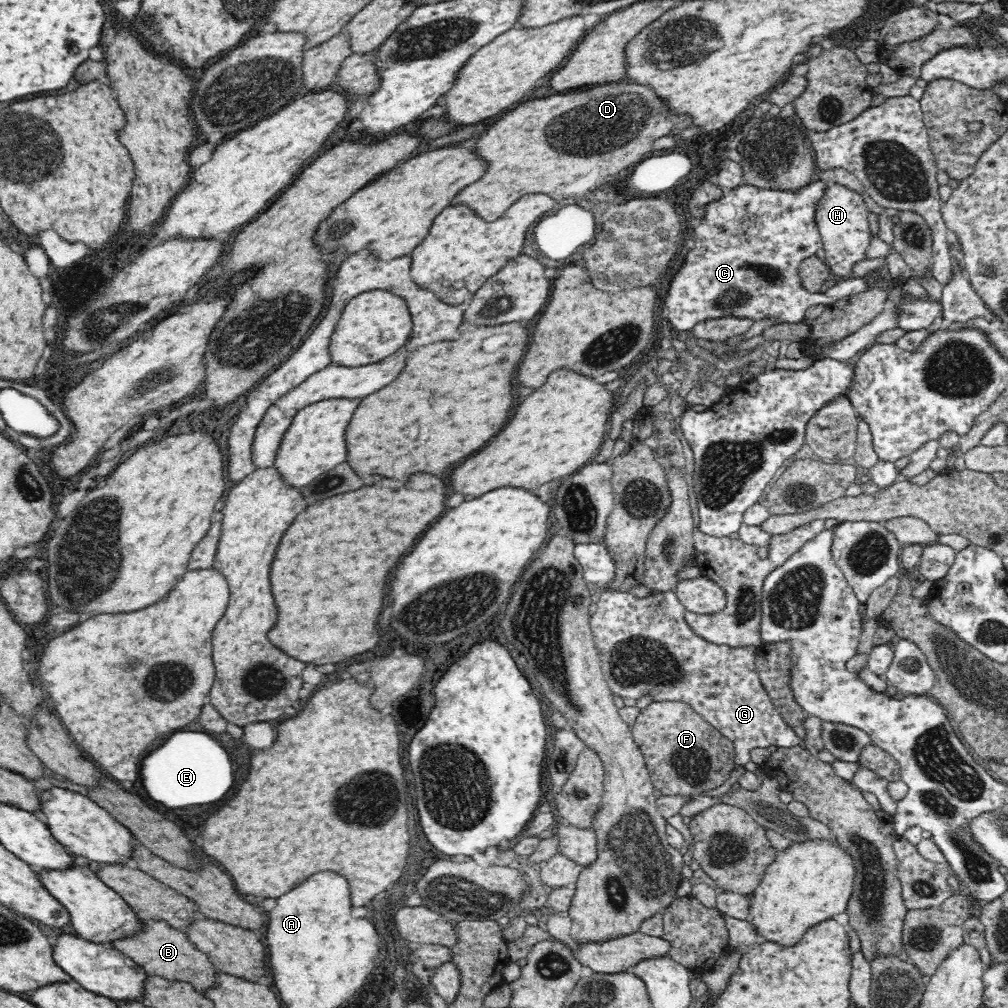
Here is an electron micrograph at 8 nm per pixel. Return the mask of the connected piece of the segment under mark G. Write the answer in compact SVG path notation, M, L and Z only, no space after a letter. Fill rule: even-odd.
M606 590L602 592L598 602L597 608L594 614L589 618L589 625L593 632L593 642L601 657L601 669L604 674L604 678L608 683L608 687L613 694L618 694L624 698L640 698L644 694L650 694L656 700L679 700L689 704L698 714L701 714L714 728L718 729L721 734L730 739L735 746L735 764L744 766L750 756L750 751L754 748L768 748L768 746L777 746L782 748L792 748L798 745L802 745L801 738L794 732L792 727L788 726L780 713L774 709L772 701L764 685L758 678L756 672L755 661L757 658L757 650L754 646L748 647L730 647L728 645L716 645L708 642L708 640L698 637L696 633L691 629L691 626L685 621L686 607L678 601L678 597L675 596L674 591L666 590L666 592L652 591L652 594L648 594L645 597L636 597L628 592L618 592L617 590Z

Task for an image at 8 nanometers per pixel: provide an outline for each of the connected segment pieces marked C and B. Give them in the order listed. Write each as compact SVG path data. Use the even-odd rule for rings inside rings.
M818 180L814 183L806 184L806 186L800 186L798 190L788 190L787 188L786 190L783 188L758 188L753 184L744 182L740 186L736 186L736 188L724 189L722 196L718 200L708 202L704 206L704 216L699 218L700 225L694 227L689 226L688 228L688 234L694 240L694 248L687 252L678 272L672 276L666 295L663 298L666 318L668 318L668 322L670 322L672 328L681 333L693 329L694 325L697 325L699 322L708 320L709 318L720 318L720 316L745 316L754 320L762 320L762 318L766 318L767 316L774 316L774 318L778 318L780 323L789 322L789 324L794 324L794 322L804 321L806 319L806 310L812 306L822 304L822 306L828 307L838 299L864 291L866 289L866 281L865 278L861 277L847 280L841 279L841 281L823 293L807 291L800 285L800 279L798 279L798 268L800 268L800 264L802 264L805 258L814 256L822 248L820 233L818 233L818 227L816 227L816 221L814 221L814 212L816 212L816 202L824 196L824 190L826 190L826 181Z
M142 920L142 930L132 936L112 940L108 946L114 946L140 965L147 974L158 976L170 981L190 983L198 993L214 987L217 982L216 968L208 960L206 953L196 949L186 933L174 928L164 920Z

